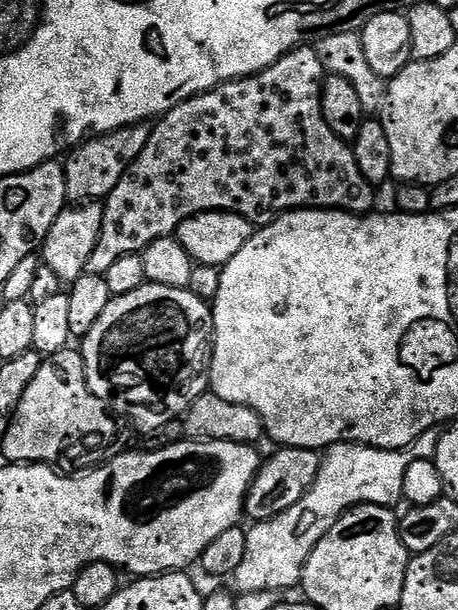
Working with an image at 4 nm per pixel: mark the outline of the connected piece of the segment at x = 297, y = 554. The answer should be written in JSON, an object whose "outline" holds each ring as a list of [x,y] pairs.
{"outline":[[[427,430],[414,444],[404,450],[370,448],[367,444],[333,445],[324,453],[321,469],[311,490],[291,510],[283,510],[270,520],[256,521],[247,531],[247,554],[231,580],[237,583],[238,593],[251,591],[277,591],[296,589],[301,583],[307,558],[314,546],[335,526],[335,522],[358,504],[378,504],[393,508],[403,500],[403,474],[416,460],[433,460],[441,432]]]}

